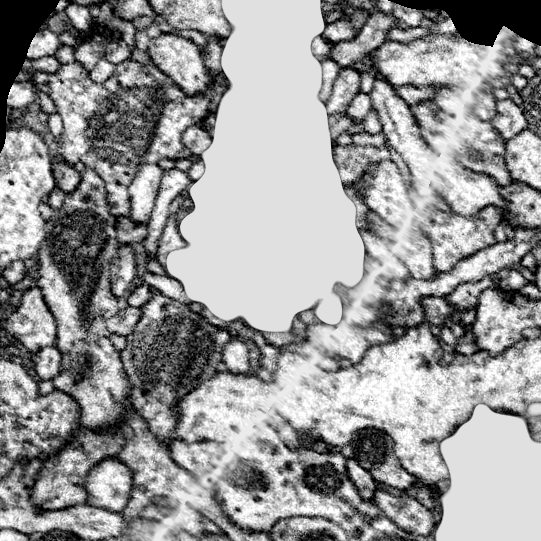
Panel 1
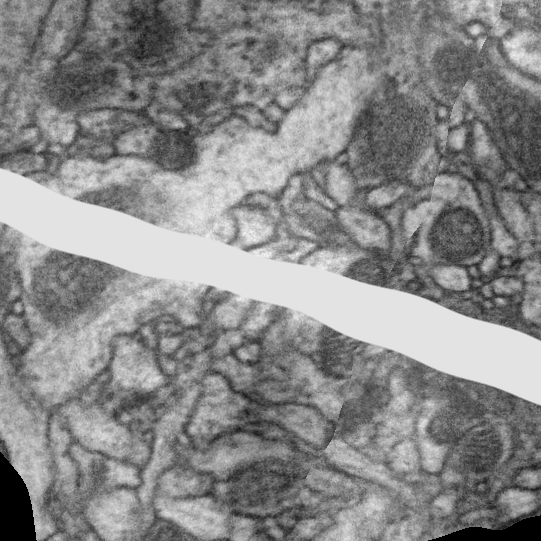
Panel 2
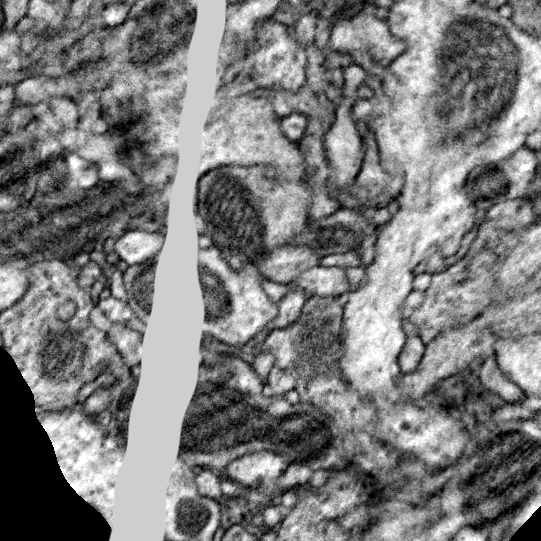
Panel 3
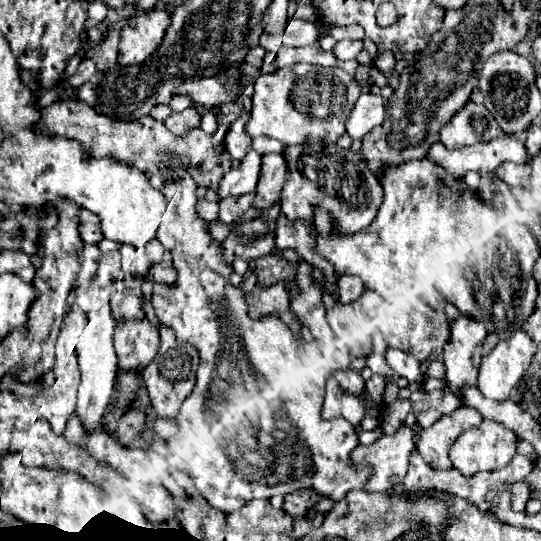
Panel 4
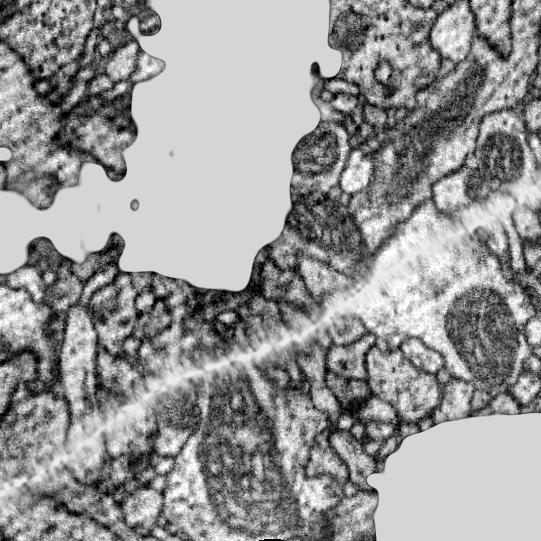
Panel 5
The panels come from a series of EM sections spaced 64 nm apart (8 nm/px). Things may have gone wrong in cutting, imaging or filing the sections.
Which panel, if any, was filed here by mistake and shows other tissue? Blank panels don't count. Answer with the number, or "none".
none

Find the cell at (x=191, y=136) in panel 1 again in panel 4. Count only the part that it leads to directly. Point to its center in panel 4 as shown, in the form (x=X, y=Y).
(x=385, y=63)

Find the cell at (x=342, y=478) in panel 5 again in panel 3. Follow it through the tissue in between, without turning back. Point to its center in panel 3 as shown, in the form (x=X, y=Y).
(x=356, y=28)

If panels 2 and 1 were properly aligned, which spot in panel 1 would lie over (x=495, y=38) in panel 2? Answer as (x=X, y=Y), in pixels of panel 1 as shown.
(x=55, y=353)

